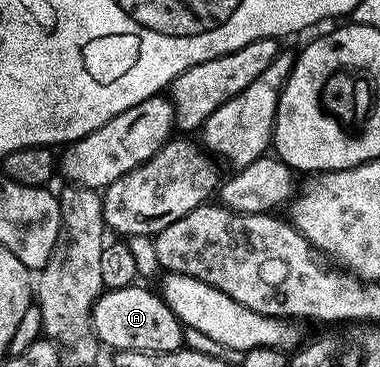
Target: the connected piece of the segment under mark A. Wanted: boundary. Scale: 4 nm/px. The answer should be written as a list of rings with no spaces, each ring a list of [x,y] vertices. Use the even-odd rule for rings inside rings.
[[[141,284],[128,285],[126,288],[105,290],[99,300],[96,301],[92,309],[92,329],[96,333],[96,338],[109,350],[138,350],[138,351],[174,351],[183,348],[183,330],[177,316],[170,311],[164,298],[155,290],[148,290]]]

